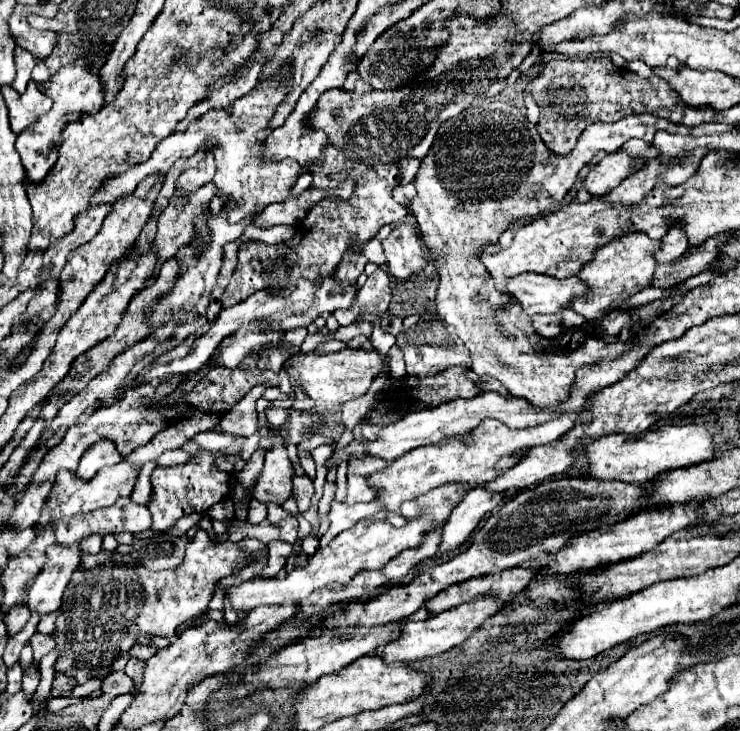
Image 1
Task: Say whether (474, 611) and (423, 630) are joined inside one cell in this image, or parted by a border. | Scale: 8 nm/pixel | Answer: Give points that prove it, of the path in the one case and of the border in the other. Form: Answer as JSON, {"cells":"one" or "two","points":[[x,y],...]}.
{"cells":"one","points":[[437,636]]}

